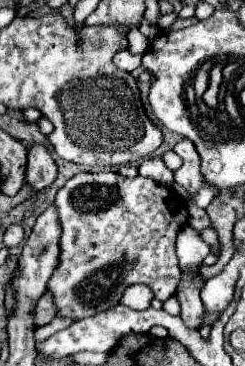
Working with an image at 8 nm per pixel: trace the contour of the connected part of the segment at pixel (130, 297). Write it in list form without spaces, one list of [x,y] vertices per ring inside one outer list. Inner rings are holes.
[[[128,285],[120,303],[130,307],[130,309],[146,309],[150,307],[150,301],[152,301],[152,293],[146,285]]]

